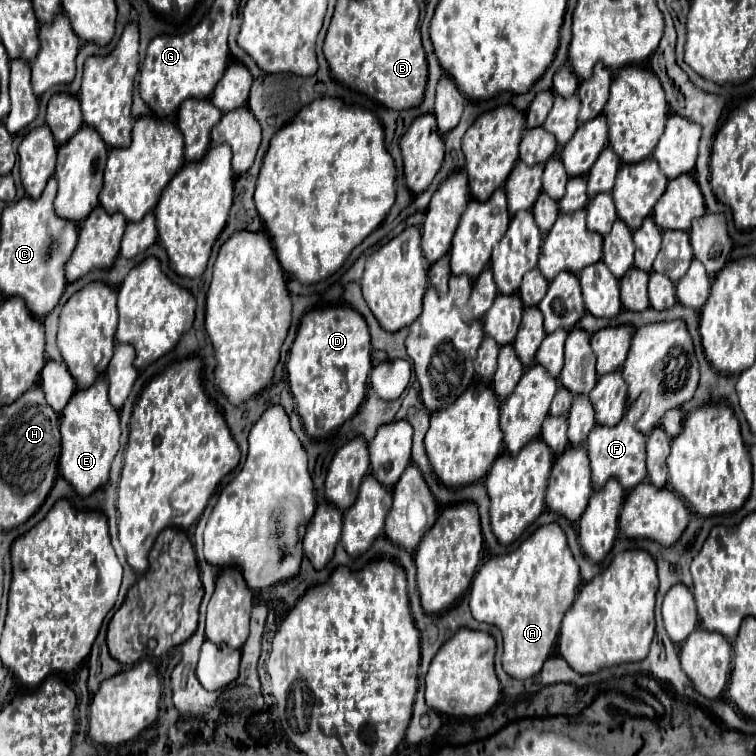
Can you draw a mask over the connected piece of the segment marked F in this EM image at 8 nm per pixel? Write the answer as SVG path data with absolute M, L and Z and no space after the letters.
M637 400L623 416L623 420L609 428L609 426L595 426L587 438L587 454L591 460L591 484L593 490L599 490L599 486L603 486L603 482L607 482L607 478L615 478L625 490L635 488L639 482L643 482L647 478L647 470L645 470L645 436L635 428L637 420L643 416L643 402Z

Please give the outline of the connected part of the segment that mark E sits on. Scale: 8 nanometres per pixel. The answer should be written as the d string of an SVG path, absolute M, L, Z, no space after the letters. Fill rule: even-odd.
M99 378L91 388L73 394L71 402L61 416L61 458L59 468L63 478L73 486L73 490L87 498L101 484L109 480L111 462L119 450L119 412L111 406L107 396L107 380Z

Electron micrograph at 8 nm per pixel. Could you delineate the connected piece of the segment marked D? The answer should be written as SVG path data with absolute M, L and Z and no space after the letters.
M349 306L311 310L303 316L287 372L297 412L311 438L323 438L351 420L365 400L371 374L371 338L365 318Z

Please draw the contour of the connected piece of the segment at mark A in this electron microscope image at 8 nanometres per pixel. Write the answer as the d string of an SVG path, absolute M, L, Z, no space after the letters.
M557 524L537 528L521 546L503 556L491 556L471 584L471 614L477 622L499 628L503 636L503 670L519 680L533 678L551 656L561 618L581 586L579 566Z

